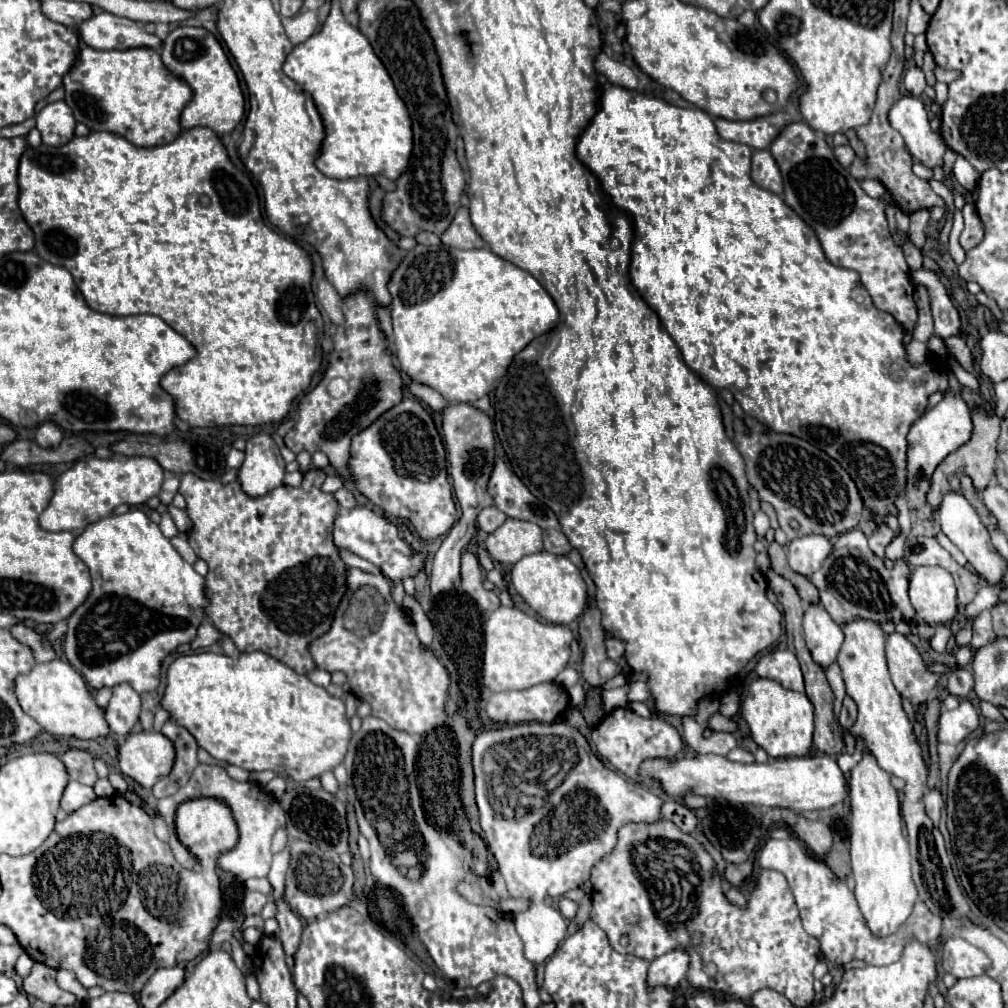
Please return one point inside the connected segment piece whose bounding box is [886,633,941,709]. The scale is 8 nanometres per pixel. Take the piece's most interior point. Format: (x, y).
(910, 676)

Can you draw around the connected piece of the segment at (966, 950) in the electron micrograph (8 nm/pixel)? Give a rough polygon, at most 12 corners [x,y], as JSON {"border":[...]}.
{"border":[[962,937],[942,945],[942,967],[956,979],[986,973],[990,959]]}

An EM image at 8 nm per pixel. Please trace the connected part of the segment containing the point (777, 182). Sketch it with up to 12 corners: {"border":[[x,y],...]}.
{"border":[[768,149],[752,155],[752,181],[782,195],[780,169]]}

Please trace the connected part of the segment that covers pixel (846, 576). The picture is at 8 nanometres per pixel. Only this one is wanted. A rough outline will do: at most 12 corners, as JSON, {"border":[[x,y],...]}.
{"border":[[852,529],[810,579],[838,625],[916,615],[910,569]]}

